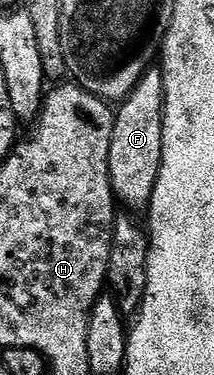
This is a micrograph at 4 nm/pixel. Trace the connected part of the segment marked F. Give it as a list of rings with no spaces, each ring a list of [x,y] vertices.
[[[152,69],[145,70],[144,74],[140,76],[135,87],[119,104],[118,110],[114,115],[114,122],[112,125],[112,140],[110,141],[110,153],[108,157],[108,178],[112,181],[112,190],[117,196],[120,195],[128,203],[144,203],[147,204],[152,197],[152,190],[156,187],[156,177],[160,174],[160,158],[164,155],[164,77],[159,70],[152,71]]]

